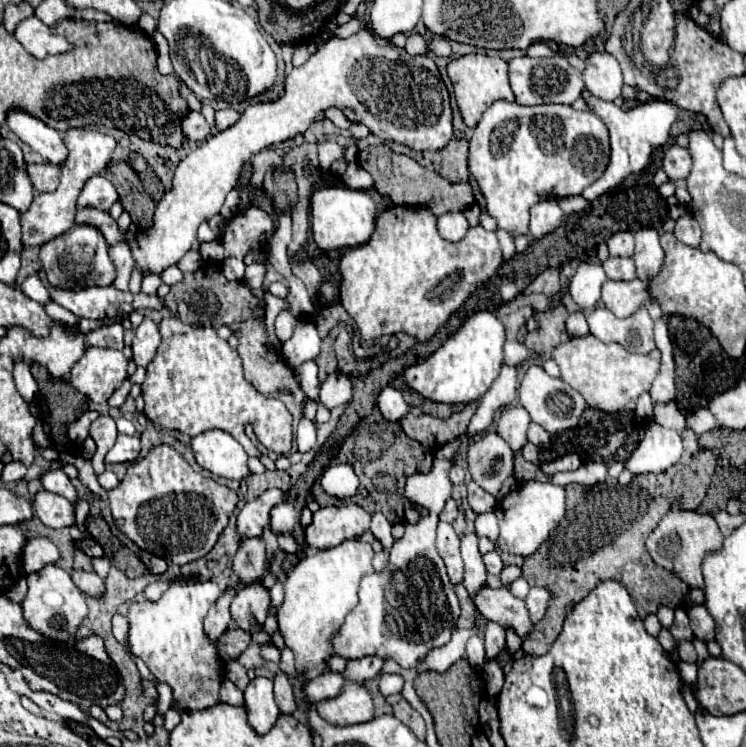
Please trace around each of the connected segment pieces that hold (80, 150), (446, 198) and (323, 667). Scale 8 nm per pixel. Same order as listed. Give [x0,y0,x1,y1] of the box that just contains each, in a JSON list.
[[21,129,117,245],[357,143,475,215],[277,541,373,689]]

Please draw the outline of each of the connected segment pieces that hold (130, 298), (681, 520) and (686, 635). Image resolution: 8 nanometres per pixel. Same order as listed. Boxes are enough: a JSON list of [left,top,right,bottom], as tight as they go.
[[37,271,165,319],[647,505,723,589],[669,607,693,641]]

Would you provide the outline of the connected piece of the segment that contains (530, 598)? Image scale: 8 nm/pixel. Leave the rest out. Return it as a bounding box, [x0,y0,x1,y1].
[525,587,553,623]

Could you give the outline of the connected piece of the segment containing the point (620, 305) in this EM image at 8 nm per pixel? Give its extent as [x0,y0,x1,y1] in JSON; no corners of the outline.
[603,279,649,319]

